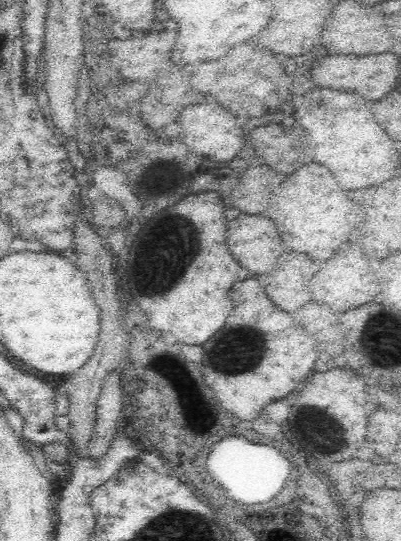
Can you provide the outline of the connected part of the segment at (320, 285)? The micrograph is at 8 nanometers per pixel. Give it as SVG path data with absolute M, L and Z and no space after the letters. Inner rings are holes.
M343 243L339 247L339 251L325 263L325 267L313 275L313 279L309 283L309 291L311 291L313 299L323 301L335 313L357 309L369 301L373 301L373 297L379 293L377 285L373 281L373 273L369 269L369 261L363 255L361 245L351 245L351 243ZM333 267L335 267L335 283L333 283Z

